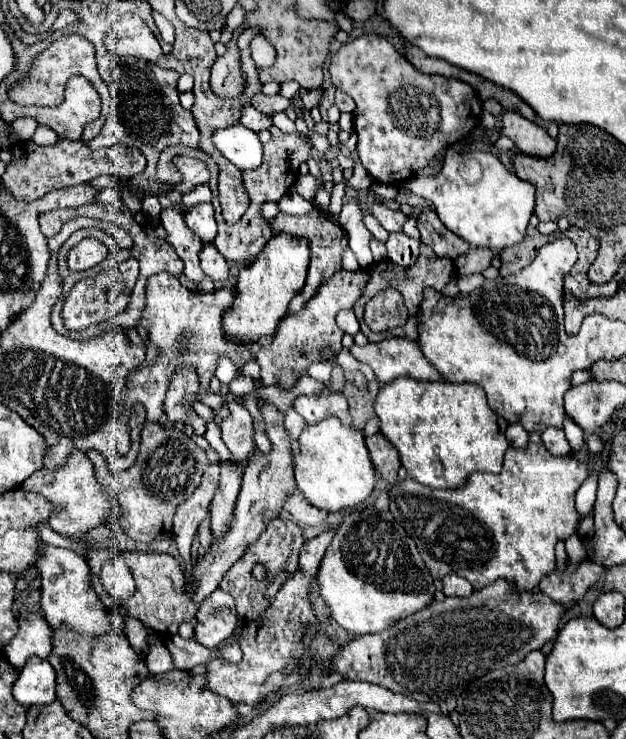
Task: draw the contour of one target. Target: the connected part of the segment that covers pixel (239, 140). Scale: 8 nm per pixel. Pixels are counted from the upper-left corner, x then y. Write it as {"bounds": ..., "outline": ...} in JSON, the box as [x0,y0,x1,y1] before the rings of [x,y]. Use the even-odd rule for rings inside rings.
{"bounds":[212,124,262,170],"outline":[[[242,124],[216,130],[212,144],[238,170],[256,170],[262,164],[262,142],[256,132],[244,128]]]}

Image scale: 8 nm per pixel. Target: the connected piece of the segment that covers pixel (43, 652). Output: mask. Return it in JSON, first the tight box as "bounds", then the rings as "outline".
{"bounds":[4,612,52,668],"outline":[[[28,612],[24,616],[20,614],[18,632],[14,640],[10,640],[10,644],[4,648],[4,654],[14,668],[22,668],[30,656],[48,658],[50,634],[52,630],[40,614],[34,614],[34,612]]]}

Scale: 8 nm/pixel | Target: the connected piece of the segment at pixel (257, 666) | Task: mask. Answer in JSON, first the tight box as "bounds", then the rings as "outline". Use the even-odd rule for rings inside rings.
{"bounds":[206,530,334,706],"outline":[[[326,530],[316,538],[304,542],[300,550],[300,570],[294,574],[294,578],[290,578],[280,588],[270,608],[262,612],[254,636],[252,632],[246,632],[246,624],[242,626],[238,636],[242,660],[238,664],[226,662],[222,658],[212,658],[210,662],[206,662],[206,684],[214,694],[224,696],[232,702],[244,702],[254,706],[262,702],[268,694],[280,690],[282,686],[290,686],[300,680],[302,672],[296,666],[300,660],[300,638],[316,630],[314,610],[310,608],[308,602],[308,588],[310,588],[310,580],[318,572],[318,564],[332,538],[334,538],[334,530]]]}

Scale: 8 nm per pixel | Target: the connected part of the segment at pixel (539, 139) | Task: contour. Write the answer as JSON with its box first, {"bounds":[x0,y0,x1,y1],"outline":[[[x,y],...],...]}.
{"bounds":[498,112,556,158],"outline":[[[504,112],[498,132],[508,136],[520,152],[536,158],[552,156],[556,150],[556,140],[552,140],[540,124],[522,118],[518,112]]]}

